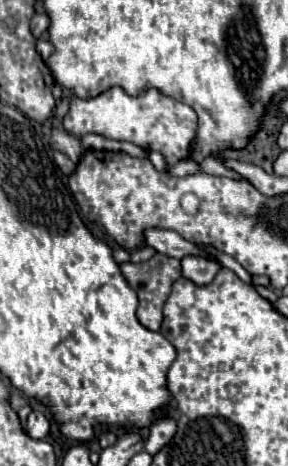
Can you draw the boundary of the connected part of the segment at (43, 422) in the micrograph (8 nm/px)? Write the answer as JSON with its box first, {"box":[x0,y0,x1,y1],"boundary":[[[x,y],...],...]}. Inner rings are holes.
{"box":[27,411,49,439],"boundary":[[[31,411],[29,419],[27,419],[27,433],[33,439],[43,439],[49,433],[49,421],[41,411]]]}

